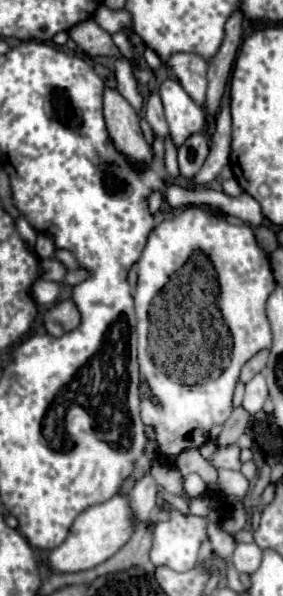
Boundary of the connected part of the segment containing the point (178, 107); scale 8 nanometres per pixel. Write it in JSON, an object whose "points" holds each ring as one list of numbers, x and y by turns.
{"points":[[166,79,160,85,160,97,164,103,166,121,170,127,170,135,176,145,184,141,184,137,198,133,206,127,206,113,194,99,184,91,180,81]]}

